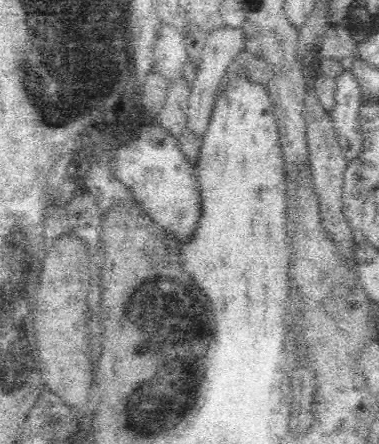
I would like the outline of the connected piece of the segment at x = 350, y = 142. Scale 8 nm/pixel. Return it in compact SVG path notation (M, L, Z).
M343 62L338 64L334 75L331 80L335 84L336 103L332 121L346 158L354 157L361 146L358 110L362 105L362 92L354 70Z

